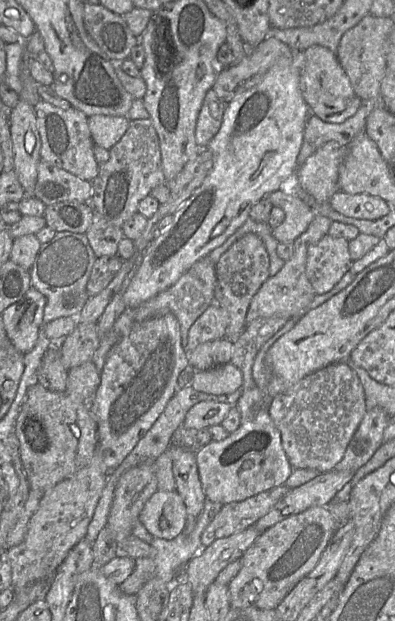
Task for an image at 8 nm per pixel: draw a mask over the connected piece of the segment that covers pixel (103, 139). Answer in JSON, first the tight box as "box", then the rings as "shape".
{"box":[88,115,129,150],"shape":[[[93,115],[88,125],[94,145],[110,150],[120,141],[129,127],[126,116]]]}

